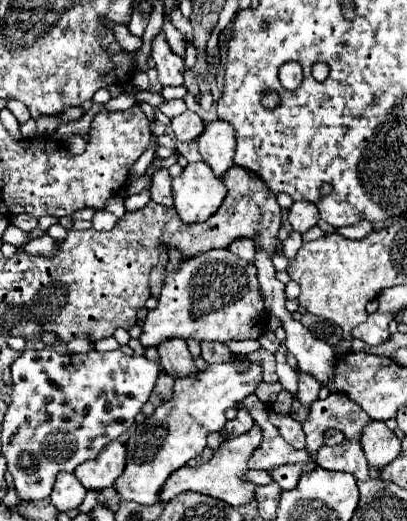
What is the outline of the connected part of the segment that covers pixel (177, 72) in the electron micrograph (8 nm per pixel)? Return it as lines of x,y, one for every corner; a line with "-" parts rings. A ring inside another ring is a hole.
161,31
151,45
151,57
155,61
155,69
159,71
159,81
163,87
167,85
183,85
183,57
175,55

